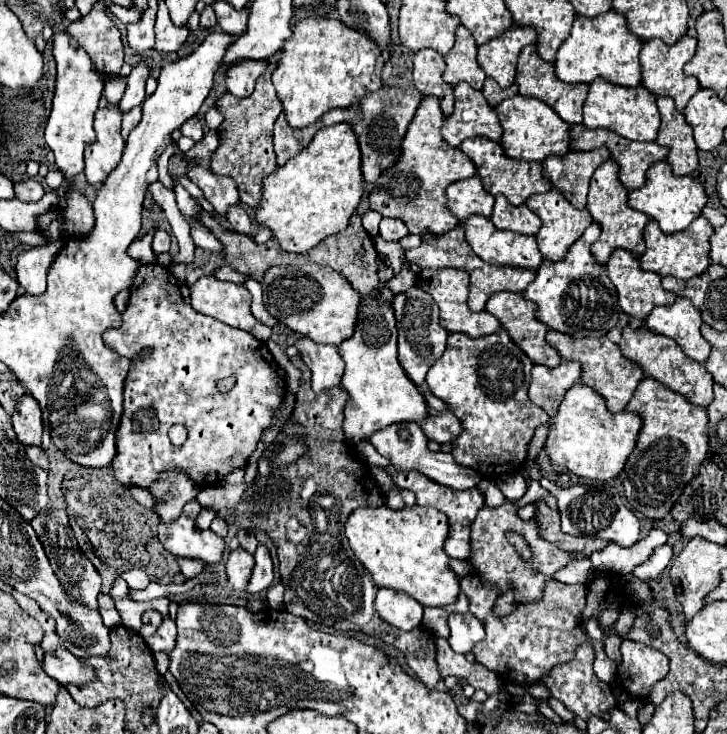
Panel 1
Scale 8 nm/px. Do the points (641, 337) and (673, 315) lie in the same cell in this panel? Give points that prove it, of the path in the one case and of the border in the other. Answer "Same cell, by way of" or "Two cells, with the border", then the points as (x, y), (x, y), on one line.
Two cells, with the border (644, 324), (650, 331), (670, 337), (690, 359), (704, 364)

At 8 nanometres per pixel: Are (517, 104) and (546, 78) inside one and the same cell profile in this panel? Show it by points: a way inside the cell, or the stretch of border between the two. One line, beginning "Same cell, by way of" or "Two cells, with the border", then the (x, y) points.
Two cells, with the border (519, 94), (542, 99), (542, 101), (545, 101), (554, 109), (555, 114), (558, 114), (571, 126)

